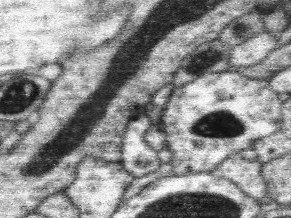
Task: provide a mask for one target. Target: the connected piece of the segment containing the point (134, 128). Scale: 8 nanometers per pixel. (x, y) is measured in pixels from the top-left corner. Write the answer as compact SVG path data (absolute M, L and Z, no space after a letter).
M141 114L127 124L121 146L122 158L120 163L135 177L150 174L162 164L156 160L157 152L143 141L144 134L152 126L148 114Z

